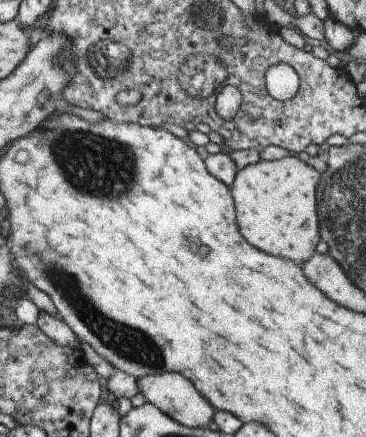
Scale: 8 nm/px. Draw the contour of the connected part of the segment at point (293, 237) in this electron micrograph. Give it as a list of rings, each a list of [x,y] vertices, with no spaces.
[[[294,156],[278,161],[262,161],[236,172],[228,189],[235,205],[235,221],[241,237],[271,255],[305,261],[320,241],[316,215],[316,187],[320,175]]]

